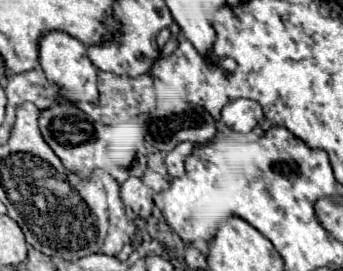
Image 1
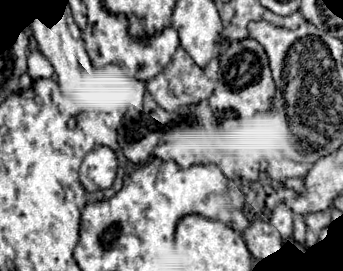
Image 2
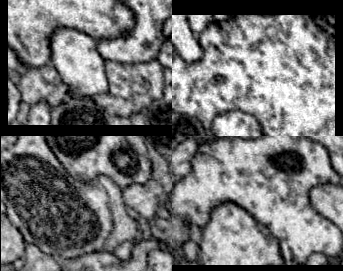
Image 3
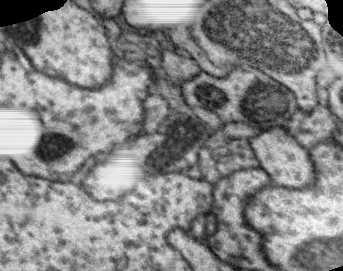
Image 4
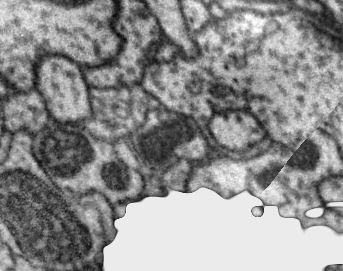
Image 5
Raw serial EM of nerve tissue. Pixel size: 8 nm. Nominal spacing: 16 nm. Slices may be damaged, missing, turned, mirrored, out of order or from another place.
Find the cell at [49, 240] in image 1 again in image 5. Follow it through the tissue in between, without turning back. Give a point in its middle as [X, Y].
[56, 232]

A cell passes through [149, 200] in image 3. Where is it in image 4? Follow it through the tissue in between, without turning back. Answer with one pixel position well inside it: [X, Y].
[173, 65]

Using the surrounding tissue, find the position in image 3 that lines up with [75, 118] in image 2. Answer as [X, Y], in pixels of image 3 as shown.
[214, 78]

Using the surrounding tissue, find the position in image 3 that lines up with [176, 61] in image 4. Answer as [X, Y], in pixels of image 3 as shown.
[142, 206]

